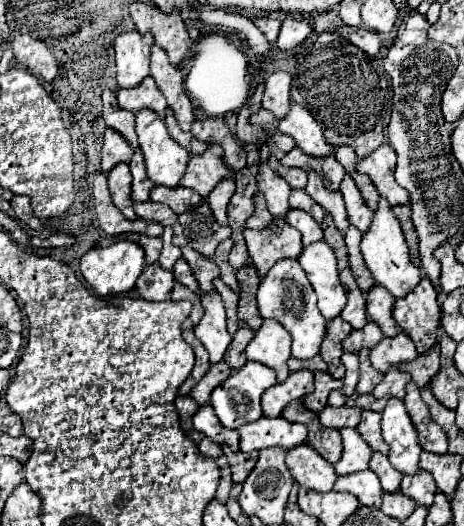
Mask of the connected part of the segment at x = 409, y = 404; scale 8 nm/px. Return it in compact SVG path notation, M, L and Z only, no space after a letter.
M412 381L408 387L406 387L406 409L408 409L408 415L416 427L416 433L418 433L418 443L422 445L424 451L430 451L430 453L446 453L448 449L448 437L446 433L442 431L442 427L438 427L434 423L434 419L430 417L430 411L426 407L426 403L422 401L420 397L420 389L418 385Z

